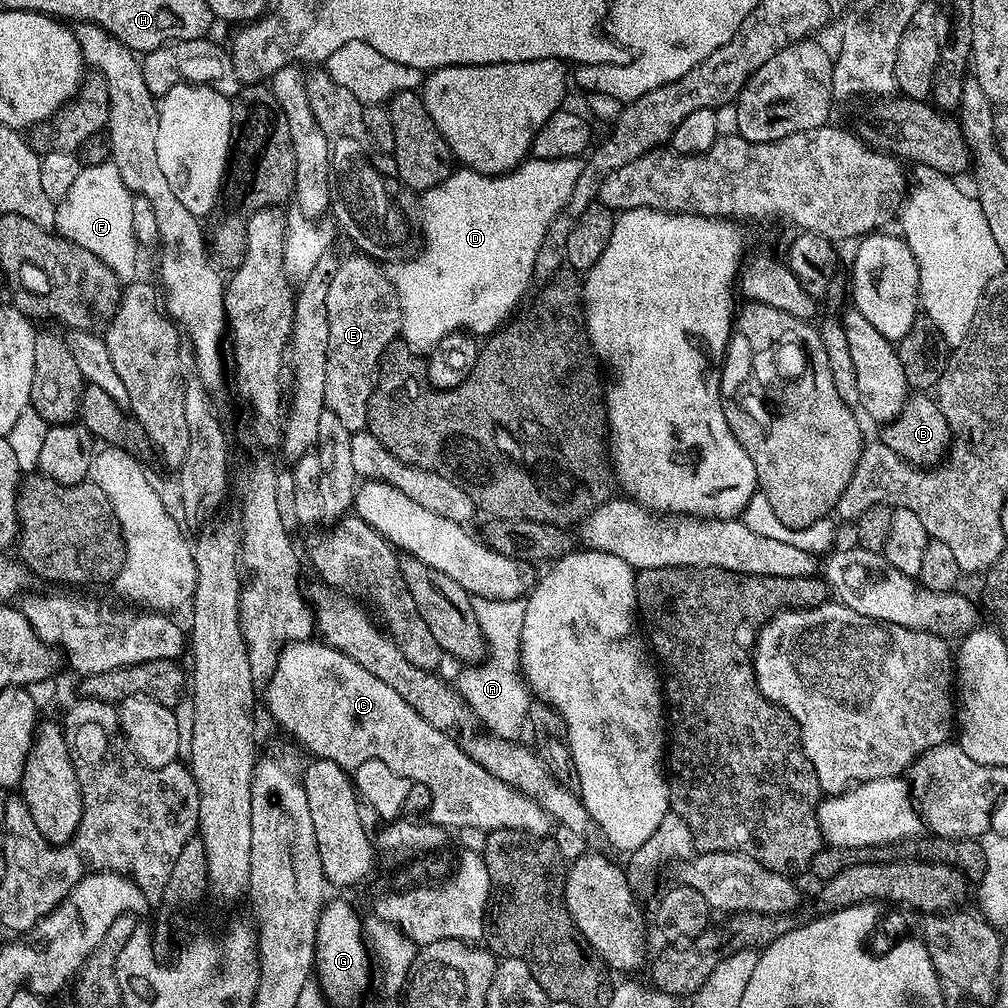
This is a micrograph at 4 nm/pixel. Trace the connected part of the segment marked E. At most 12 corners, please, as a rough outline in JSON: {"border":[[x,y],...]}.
{"border":[[343,257],[326,314],[324,406],[368,426],[386,346],[400,336],[392,277]]}

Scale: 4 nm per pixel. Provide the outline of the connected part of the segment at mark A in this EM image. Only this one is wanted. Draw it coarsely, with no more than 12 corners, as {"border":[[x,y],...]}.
{"border":[[473,599],[488,654],[454,687],[483,727],[516,740],[534,703],[512,656],[512,612]]}

